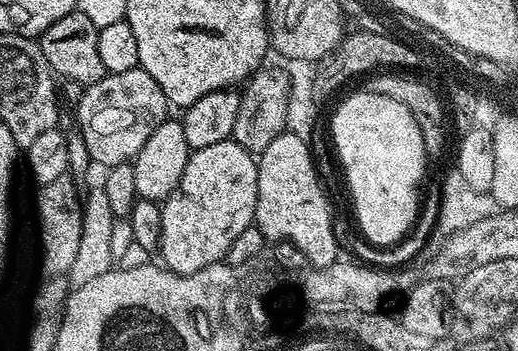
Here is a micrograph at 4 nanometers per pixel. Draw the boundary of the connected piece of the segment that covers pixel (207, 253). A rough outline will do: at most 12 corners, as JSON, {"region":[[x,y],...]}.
{"region":[[194,149],[161,204],[162,263],[193,274],[252,227],[256,157]]}

